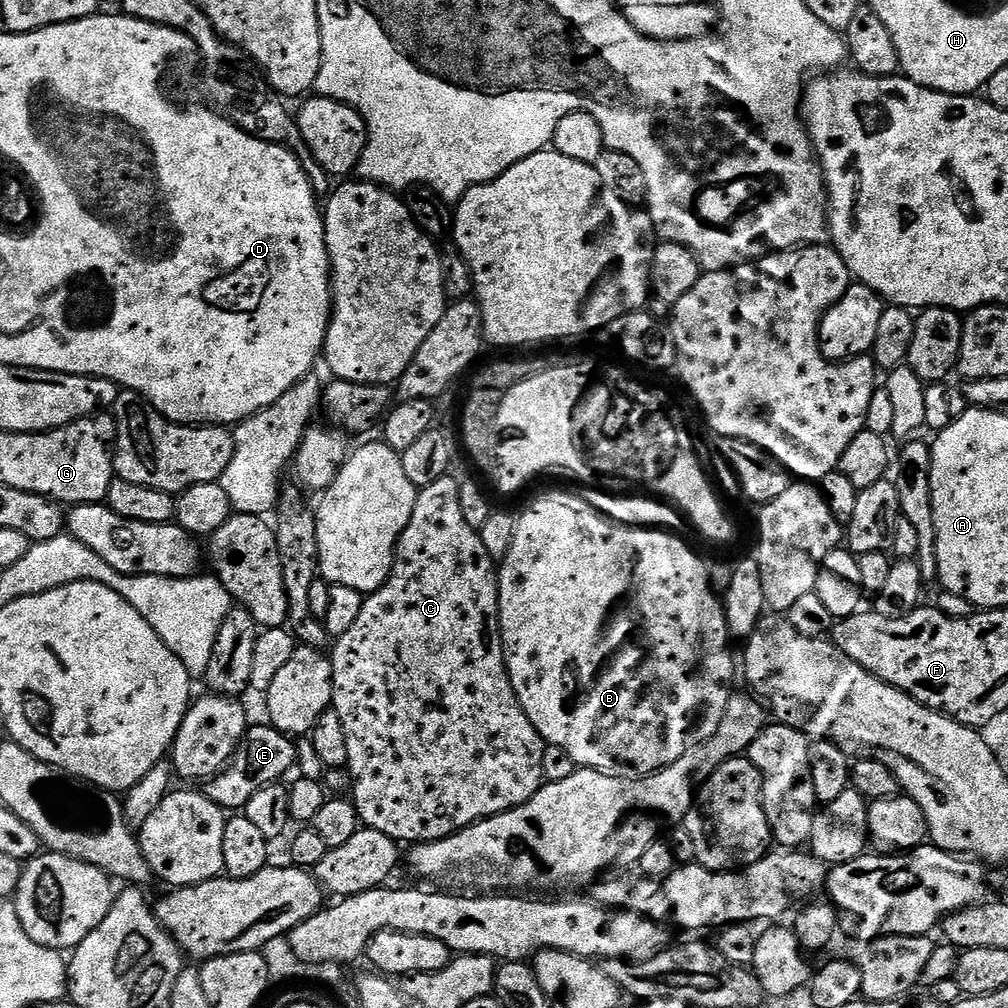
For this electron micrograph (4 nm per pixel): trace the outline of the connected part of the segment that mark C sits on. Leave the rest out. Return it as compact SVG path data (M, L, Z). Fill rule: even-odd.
M451 475L438 478L438 482L430 482L430 486L419 489L416 493L414 514L410 514L410 522L400 535L400 541L396 543L396 560L392 564L392 572L388 575L387 582L365 599L362 614L358 614L354 626L350 626L346 634L335 637L330 648L331 711L336 712L338 718L342 718L342 730L346 730L346 772L352 775L350 799L358 810L363 827L382 830L382 834L386 834L391 840L403 842L405 845L408 843L408 846L431 844L433 840L441 840L461 828L470 827L477 820L485 820L499 812L509 812L519 804L525 804L539 790L544 780L542 754L546 745L538 730L534 730L530 718L526 718L526 710L522 710L514 694L514 686L510 682L508 667L504 661L504 643L500 640L499 614L500 585L497 565L490 558L490 554L486 554L486 546L482 546L479 531L472 528L466 518L462 518L456 480Z

